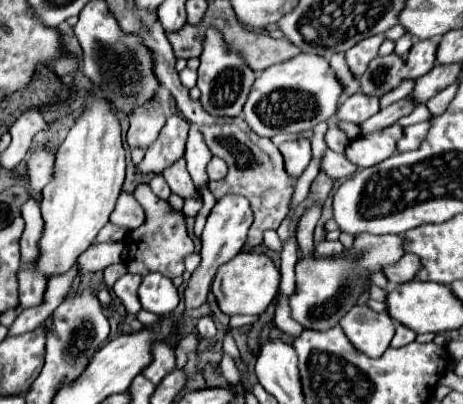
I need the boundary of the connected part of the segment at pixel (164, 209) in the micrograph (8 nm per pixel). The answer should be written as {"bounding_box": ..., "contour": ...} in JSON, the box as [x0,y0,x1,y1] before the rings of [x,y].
{"bounding_box":[123,183,193,277],"contour":[[[140,183],[133,193],[141,207],[145,209],[145,223],[133,231],[127,233],[127,239],[123,239],[127,247],[127,271],[139,271],[139,275],[147,275],[151,271],[159,271],[167,277],[177,277],[185,271],[183,259],[185,255],[193,253],[193,241],[187,235],[185,227],[185,215],[183,211],[177,211],[169,205],[169,201],[157,197],[149,184]]]}

